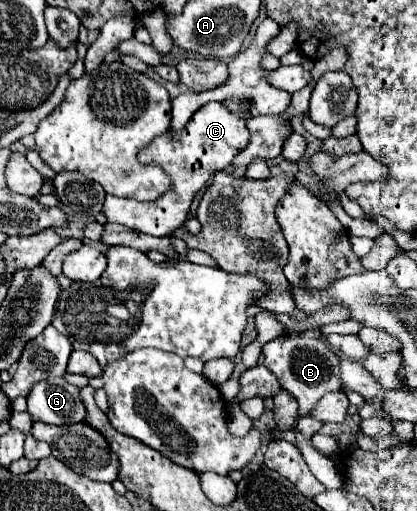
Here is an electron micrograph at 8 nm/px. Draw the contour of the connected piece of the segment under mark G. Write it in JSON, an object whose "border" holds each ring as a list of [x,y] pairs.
{"border":[[[64,377],[38,381],[26,397],[32,421],[50,425],[72,425],[86,419],[86,407],[80,389],[70,385]]]}

